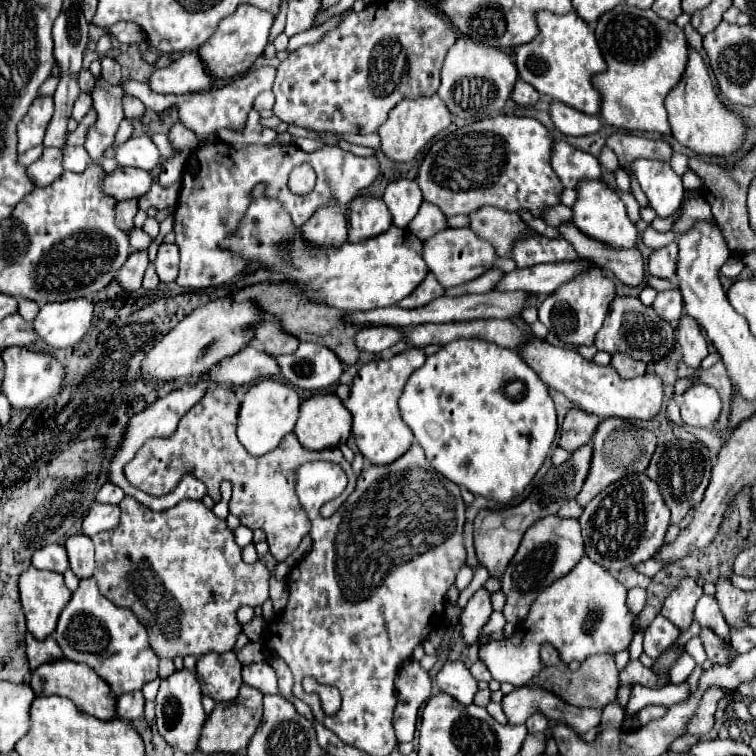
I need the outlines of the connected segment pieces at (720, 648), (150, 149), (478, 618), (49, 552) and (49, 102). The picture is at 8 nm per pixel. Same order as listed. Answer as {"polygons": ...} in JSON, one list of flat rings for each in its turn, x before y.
{"polygons":[[[703,629,701,631,701,643,705,647,705,653,707,653,707,659,711,663,721,663,725,665,727,663,727,657,735,657,735,653,731,649,725,649,725,645,721,643,721,639,711,631,711,629]],[[147,135,131,137,129,141,125,141,123,145,117,147,115,159,121,167,129,165,129,167,153,171,159,165,159,149]],[[479,589,469,603,465,605,459,625,461,625,461,639,467,645,473,645,479,641,481,637,481,629,487,625,489,617,491,617,493,609,491,609,491,599,489,593,485,589]],[[59,543,45,545,43,549,37,549,31,557,31,563,37,569,47,569,47,571,55,571,55,573,65,573,65,569,69,567,65,547]],[[43,95,33,101,33,105,29,107,29,113,19,123,19,145,17,145,19,153,25,153,27,149,43,143,43,137,53,113,55,113,53,95]]]}

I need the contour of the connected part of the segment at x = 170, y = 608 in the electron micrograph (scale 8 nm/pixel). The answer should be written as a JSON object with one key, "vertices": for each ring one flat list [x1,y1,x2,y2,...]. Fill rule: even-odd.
{"vertices":[[125,497,119,507,121,523,113,531,103,531,93,537,93,577,99,591,109,601,115,601,115,605,131,609,139,621,143,621,149,633,149,645,159,659,231,651,243,631,243,625,237,621,237,609,243,605,263,605,263,601,269,599,271,571,261,561,247,565,241,559,241,547,235,543,233,531,229,531,225,521,217,519,201,501,181,501,179,505,157,513,139,505,133,497]]}

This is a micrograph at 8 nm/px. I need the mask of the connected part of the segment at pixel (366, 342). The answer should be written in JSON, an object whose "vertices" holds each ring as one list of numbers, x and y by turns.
{"vertices":[[375,325,369,329,361,329,355,337,355,343,361,351,381,353,403,339,403,329,393,325]]}

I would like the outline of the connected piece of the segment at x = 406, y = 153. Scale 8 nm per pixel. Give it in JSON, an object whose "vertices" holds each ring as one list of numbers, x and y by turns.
{"vertices":[[419,97,419,99,403,99,399,105,395,105,389,113,389,119,379,127,381,137,381,151,387,159,397,163,409,163,435,135,439,135,443,129,447,129,451,123,451,113,443,105,443,101,433,97]]}

